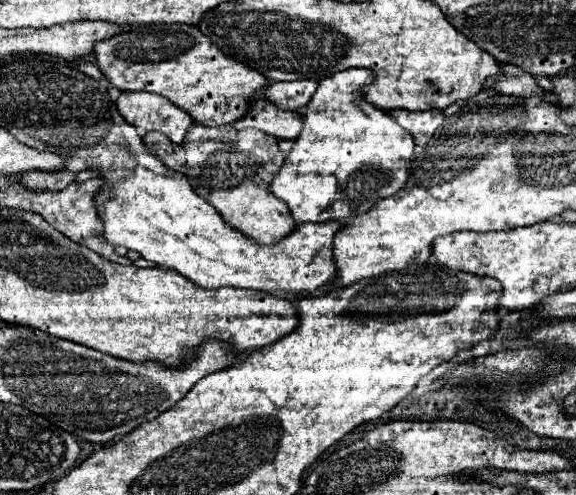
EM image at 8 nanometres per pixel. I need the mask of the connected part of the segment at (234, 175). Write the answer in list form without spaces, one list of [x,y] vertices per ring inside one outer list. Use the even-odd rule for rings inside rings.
[[[193,124],[179,150],[171,150],[171,154],[175,154],[173,170],[181,172],[203,200],[207,200],[209,194],[209,188],[205,186],[211,186],[211,204],[233,228],[241,230],[243,234],[261,244],[277,244],[297,226],[285,202],[275,198],[271,192],[271,180],[279,174],[285,156],[277,146],[275,136],[261,134],[259,154],[255,154],[249,152],[247,146],[243,146],[239,134],[241,132],[233,126],[207,128]],[[201,178],[211,178],[211,184],[203,184]]]

